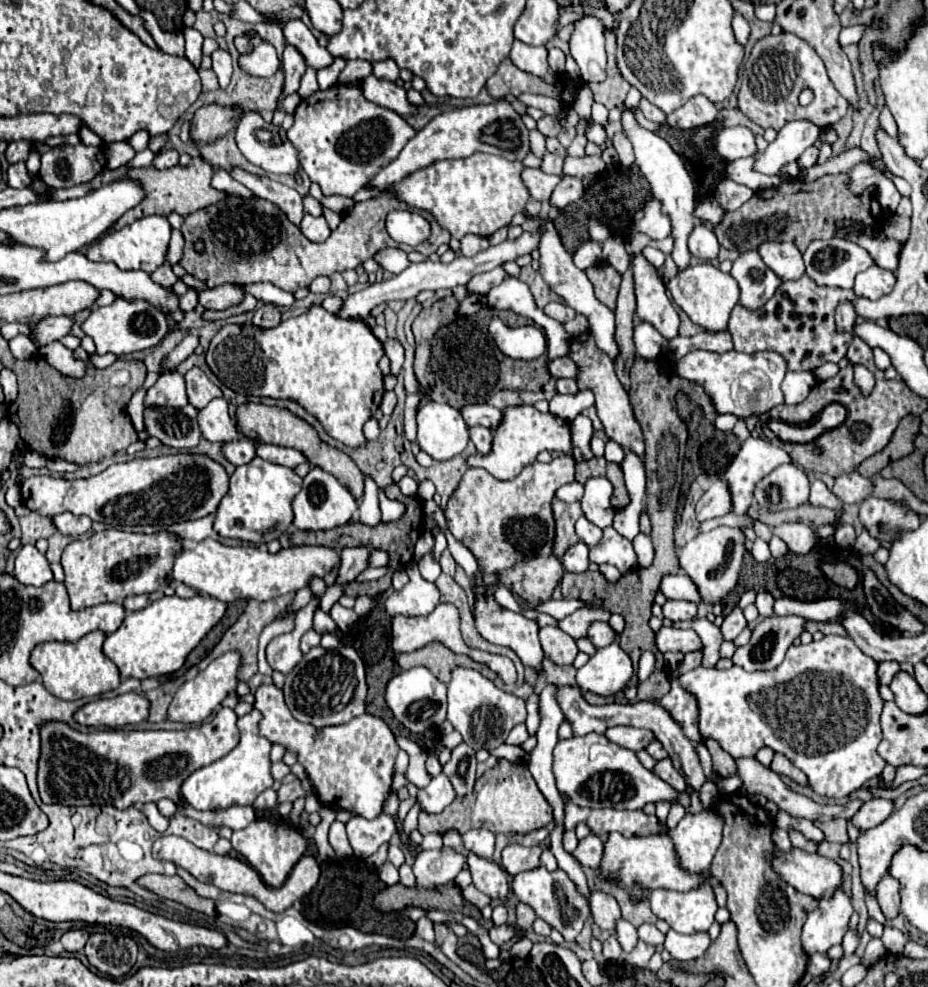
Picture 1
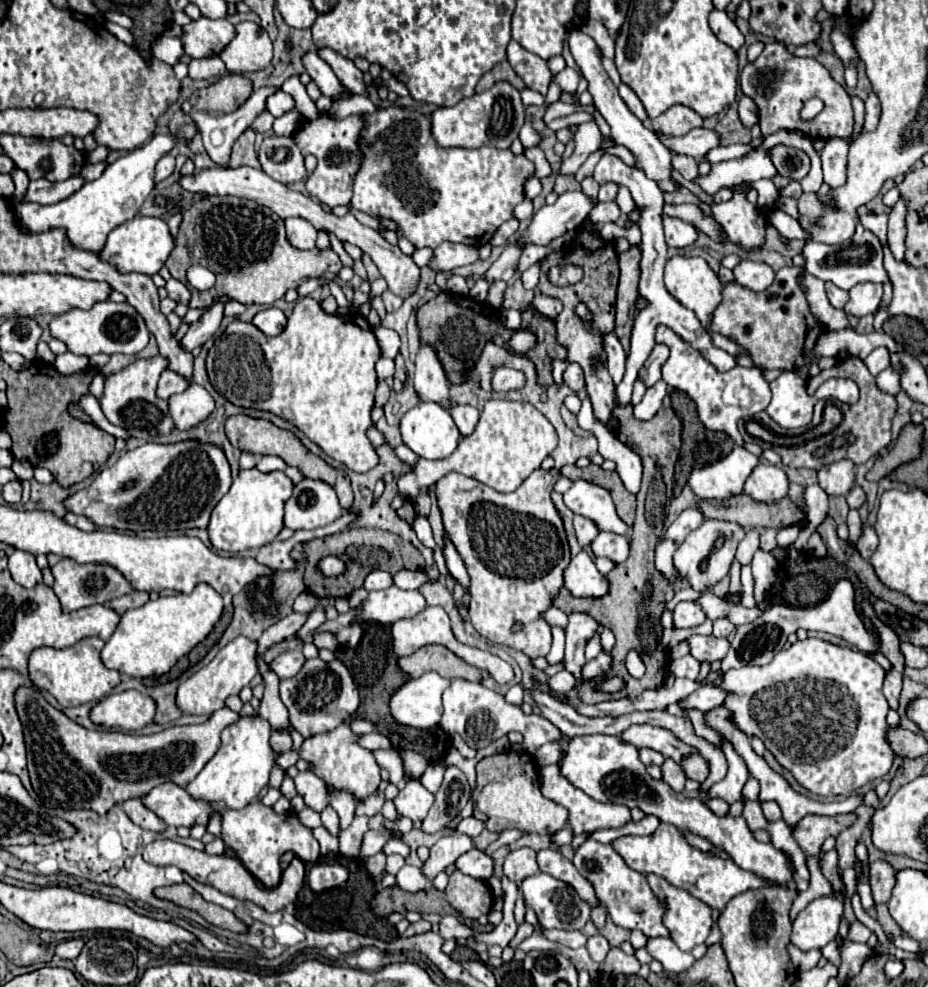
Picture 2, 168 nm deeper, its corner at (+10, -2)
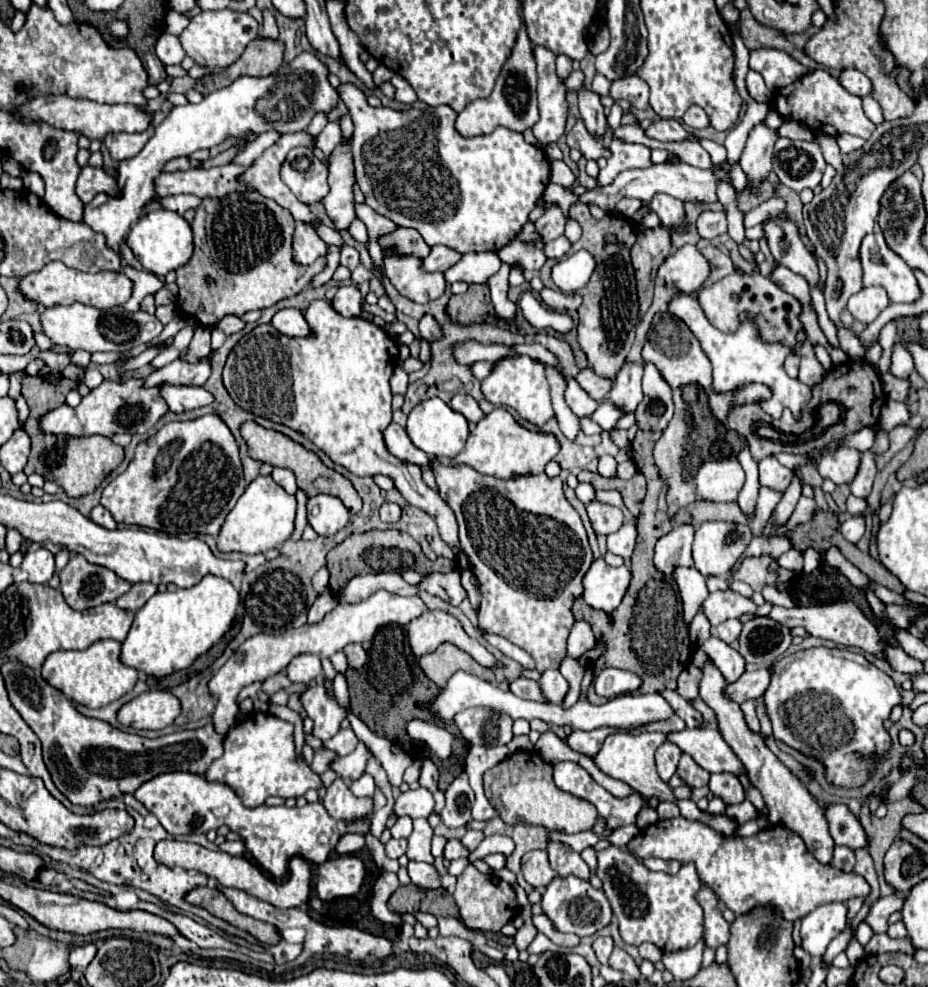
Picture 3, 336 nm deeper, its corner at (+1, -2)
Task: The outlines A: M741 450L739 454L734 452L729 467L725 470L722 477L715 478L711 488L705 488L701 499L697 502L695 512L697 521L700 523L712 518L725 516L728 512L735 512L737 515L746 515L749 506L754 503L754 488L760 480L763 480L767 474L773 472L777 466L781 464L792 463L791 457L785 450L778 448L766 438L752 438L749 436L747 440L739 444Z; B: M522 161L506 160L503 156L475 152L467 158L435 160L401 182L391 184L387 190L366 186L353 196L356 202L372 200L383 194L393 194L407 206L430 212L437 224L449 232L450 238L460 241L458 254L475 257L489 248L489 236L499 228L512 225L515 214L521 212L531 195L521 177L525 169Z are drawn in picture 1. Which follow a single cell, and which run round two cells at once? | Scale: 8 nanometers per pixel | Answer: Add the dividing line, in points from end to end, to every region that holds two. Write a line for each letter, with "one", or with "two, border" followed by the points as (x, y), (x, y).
A: two, border (721, 478), (727, 484), (732, 510)
B: two, border (487, 239), (481, 235), (468, 233), (459, 240)

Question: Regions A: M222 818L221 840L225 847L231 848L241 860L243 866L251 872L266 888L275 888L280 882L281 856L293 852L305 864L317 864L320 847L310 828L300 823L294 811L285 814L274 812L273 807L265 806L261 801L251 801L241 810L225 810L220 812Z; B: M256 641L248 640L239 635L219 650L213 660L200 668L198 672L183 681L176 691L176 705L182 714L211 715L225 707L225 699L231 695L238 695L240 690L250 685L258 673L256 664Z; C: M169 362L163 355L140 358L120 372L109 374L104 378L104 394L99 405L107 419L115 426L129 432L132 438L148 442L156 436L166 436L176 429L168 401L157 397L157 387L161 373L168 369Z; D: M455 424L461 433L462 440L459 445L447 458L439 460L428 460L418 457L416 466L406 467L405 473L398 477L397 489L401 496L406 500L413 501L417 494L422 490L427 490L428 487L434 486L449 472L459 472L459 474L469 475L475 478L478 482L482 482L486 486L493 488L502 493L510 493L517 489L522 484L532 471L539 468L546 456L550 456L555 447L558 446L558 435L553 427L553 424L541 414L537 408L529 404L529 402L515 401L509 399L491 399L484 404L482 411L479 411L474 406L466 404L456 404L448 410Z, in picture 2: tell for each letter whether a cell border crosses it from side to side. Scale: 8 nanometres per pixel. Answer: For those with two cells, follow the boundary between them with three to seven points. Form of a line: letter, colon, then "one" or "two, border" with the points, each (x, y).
A: one
B: one
C: one
D: two, border (480, 411), (474, 430), (462, 438)

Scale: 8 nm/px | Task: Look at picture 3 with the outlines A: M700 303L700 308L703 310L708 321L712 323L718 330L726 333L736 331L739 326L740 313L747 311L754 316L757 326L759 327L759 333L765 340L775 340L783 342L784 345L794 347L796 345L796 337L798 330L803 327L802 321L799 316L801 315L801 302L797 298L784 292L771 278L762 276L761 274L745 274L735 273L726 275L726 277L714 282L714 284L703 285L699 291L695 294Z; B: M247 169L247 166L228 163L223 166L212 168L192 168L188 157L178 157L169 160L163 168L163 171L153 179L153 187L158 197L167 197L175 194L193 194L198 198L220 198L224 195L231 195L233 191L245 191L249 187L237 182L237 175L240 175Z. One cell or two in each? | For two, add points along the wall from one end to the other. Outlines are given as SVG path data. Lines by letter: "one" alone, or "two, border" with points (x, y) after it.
A: one
B: two, border (191, 167), (185, 170), (163, 171)

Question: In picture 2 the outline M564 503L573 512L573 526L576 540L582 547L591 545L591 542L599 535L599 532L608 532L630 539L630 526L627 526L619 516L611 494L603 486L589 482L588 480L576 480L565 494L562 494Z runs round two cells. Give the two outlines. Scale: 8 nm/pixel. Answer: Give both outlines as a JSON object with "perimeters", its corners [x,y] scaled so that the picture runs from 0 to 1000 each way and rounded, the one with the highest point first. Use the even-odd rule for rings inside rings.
{"perimeters":[[[[621,486],[609,501],[608,510],[619,522],[638,527],[647,539],[655,539],[679,546],[679,533],[667,523],[658,501],[650,492],[634,486]]],[[[625,522],[617,524],[619,539],[621,547],[627,554],[637,552],[637,549],[645,542],[645,536],[638,527]]]]}

